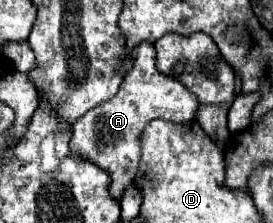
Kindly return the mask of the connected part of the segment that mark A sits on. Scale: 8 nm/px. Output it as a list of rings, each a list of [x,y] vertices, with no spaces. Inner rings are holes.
[[[150,42],[138,44],[138,48],[132,50],[132,60],[134,66],[122,80],[118,94],[98,108],[86,112],[86,116],[82,116],[78,124],[72,126],[74,132],[70,138],[72,154],[90,160],[110,176],[108,190],[116,202],[122,200],[124,190],[134,182],[140,160],[138,134],[142,128],[154,118],[164,118],[170,122],[194,122],[200,106],[198,98],[192,96],[182,82],[158,72],[156,52]]]

